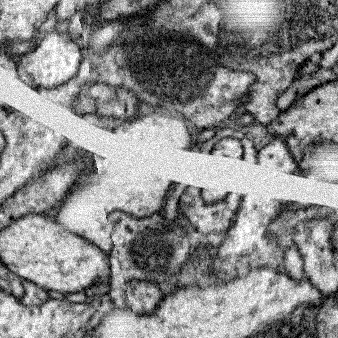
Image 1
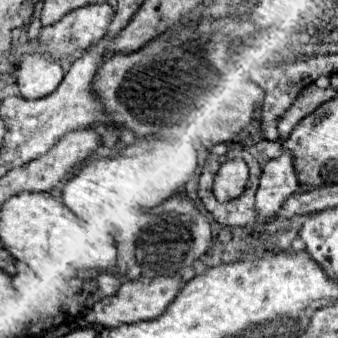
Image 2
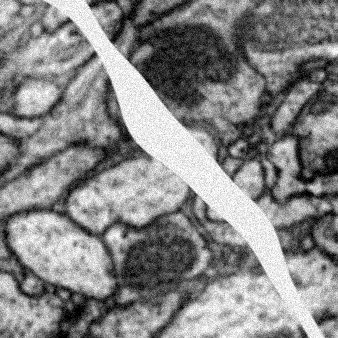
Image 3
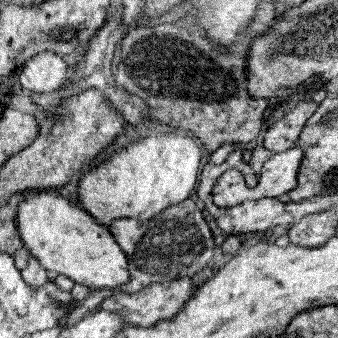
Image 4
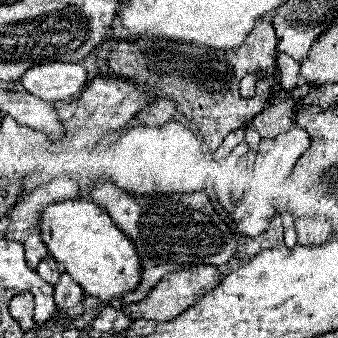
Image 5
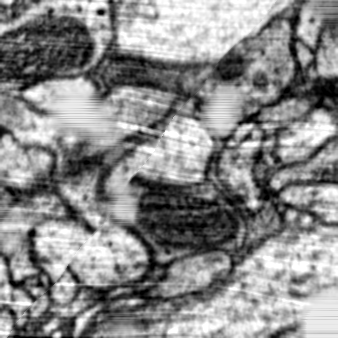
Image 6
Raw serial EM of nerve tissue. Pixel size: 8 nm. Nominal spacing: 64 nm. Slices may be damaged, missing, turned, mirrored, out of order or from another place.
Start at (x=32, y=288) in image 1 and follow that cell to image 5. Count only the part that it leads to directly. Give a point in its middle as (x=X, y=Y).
(x=48, y=269)

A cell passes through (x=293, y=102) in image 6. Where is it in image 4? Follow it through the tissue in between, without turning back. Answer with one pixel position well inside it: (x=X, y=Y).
(x=281, y=137)

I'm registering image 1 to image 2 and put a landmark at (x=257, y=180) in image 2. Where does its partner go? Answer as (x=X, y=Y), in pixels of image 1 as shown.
(x=253, y=157)

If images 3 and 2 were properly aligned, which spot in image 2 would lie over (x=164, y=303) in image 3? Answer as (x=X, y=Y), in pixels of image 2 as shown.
(x=172, y=283)

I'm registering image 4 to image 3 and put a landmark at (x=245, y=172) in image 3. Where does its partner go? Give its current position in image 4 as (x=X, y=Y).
(x=224, y=178)

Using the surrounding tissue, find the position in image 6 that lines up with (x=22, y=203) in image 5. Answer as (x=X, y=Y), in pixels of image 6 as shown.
(x=4, y=219)

